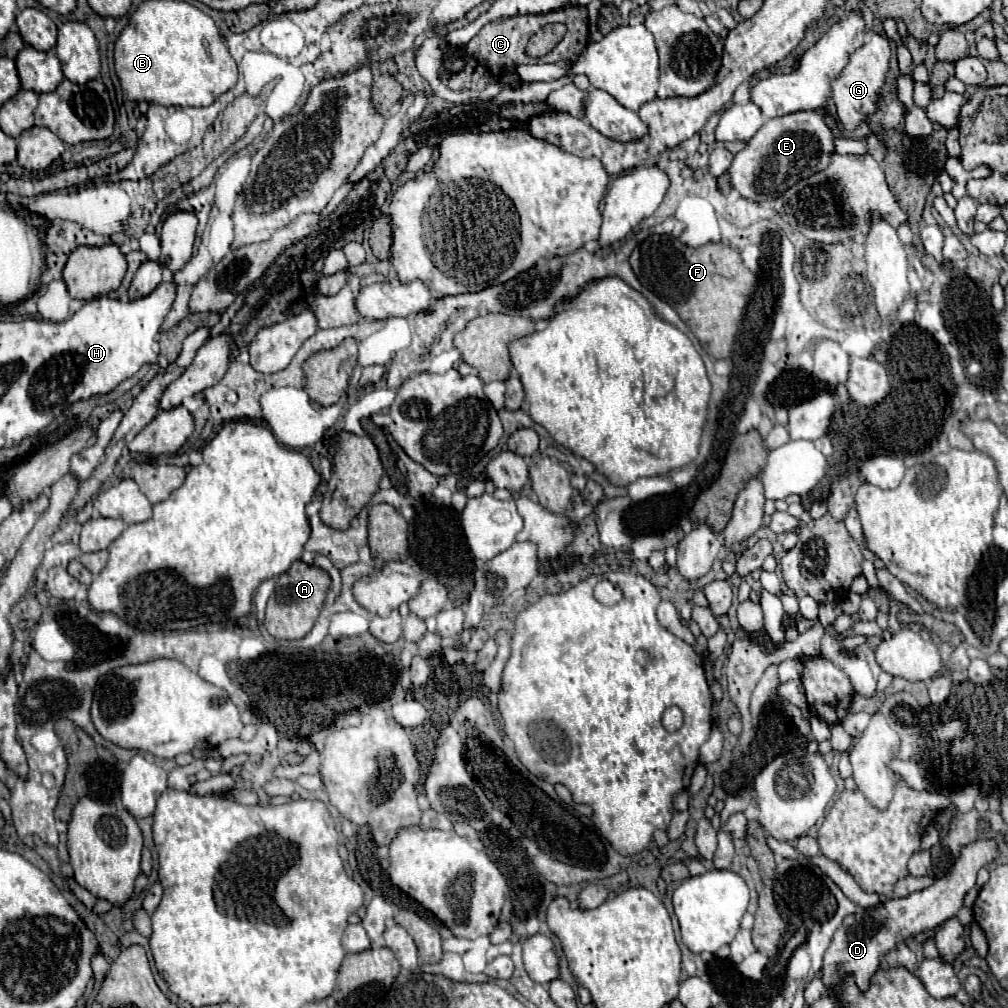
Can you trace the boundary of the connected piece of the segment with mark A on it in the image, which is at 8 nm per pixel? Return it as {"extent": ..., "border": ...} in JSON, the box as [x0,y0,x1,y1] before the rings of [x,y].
{"extent":[265,560,331,640],"border":[[[301,560],[293,562],[291,568],[283,576],[277,578],[277,586],[273,594],[269,596],[267,614],[265,614],[265,628],[269,630],[269,634],[275,638],[283,638],[283,640],[297,640],[309,634],[309,630],[313,628],[323,608],[329,586],[331,586],[331,578],[325,570],[317,566],[309,566]]]}

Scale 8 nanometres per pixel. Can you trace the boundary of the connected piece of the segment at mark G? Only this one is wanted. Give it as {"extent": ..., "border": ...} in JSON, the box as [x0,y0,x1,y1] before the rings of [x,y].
{"extent":[833,34,889,132],"border":[[[871,34],[849,60],[847,68],[841,72],[841,76],[833,82],[833,102],[837,106],[837,116],[847,132],[853,132],[863,120],[867,120],[871,114],[877,112],[877,104],[885,86],[887,70],[889,70],[889,42],[885,36]]]}

